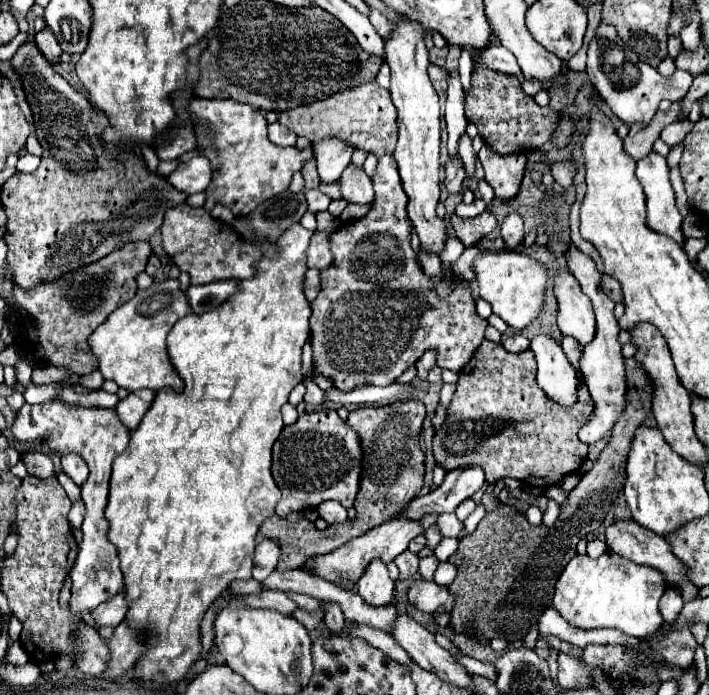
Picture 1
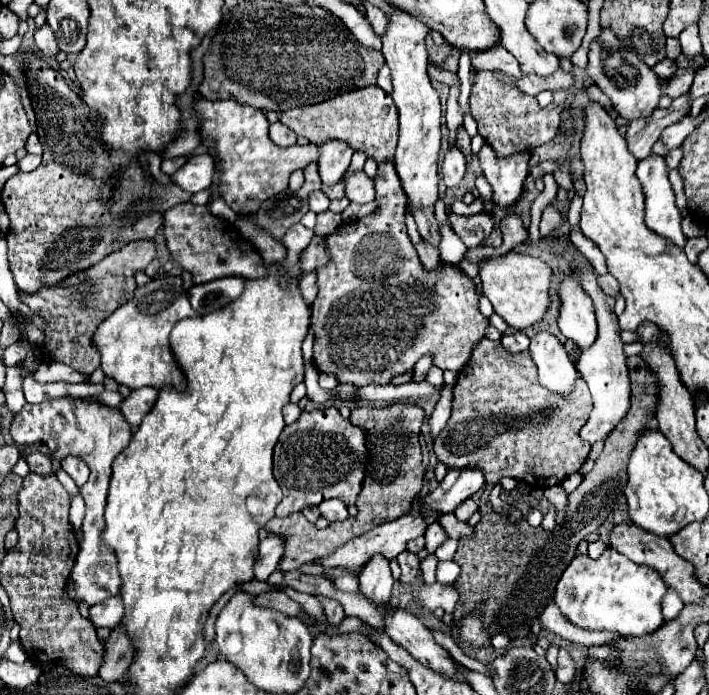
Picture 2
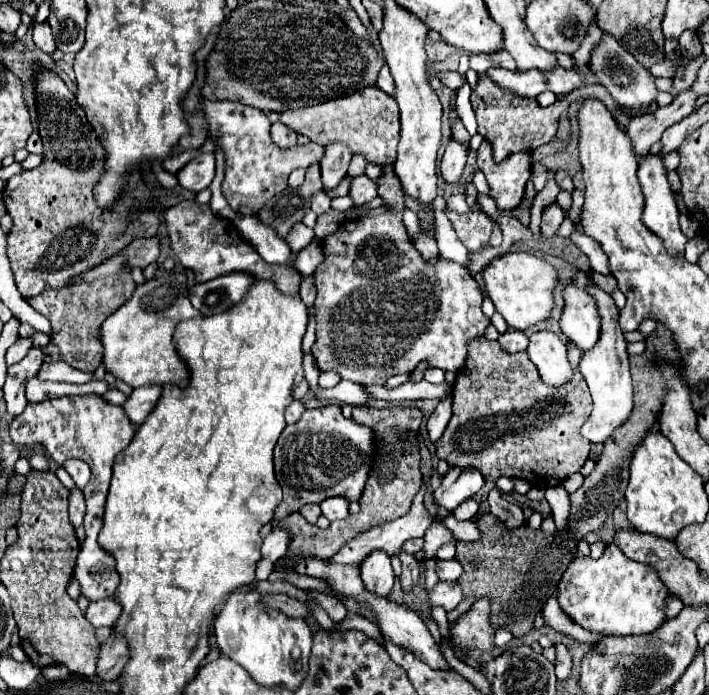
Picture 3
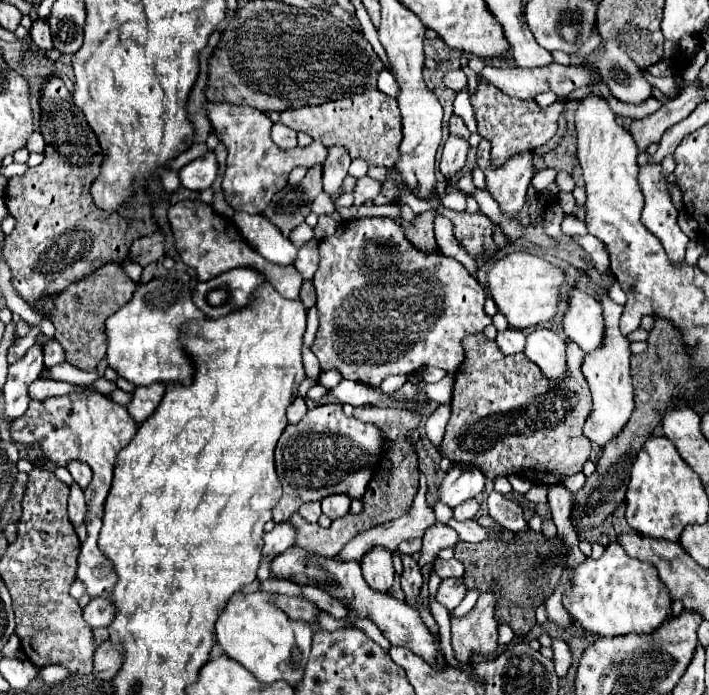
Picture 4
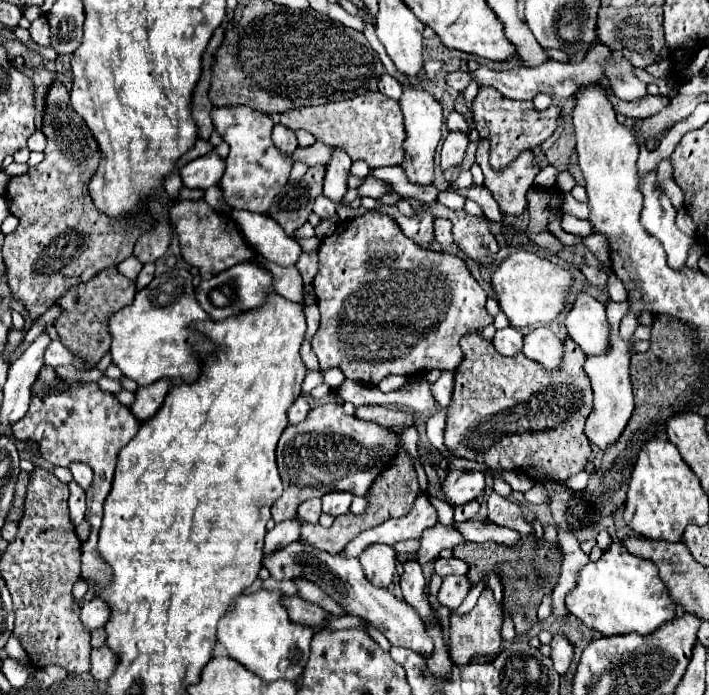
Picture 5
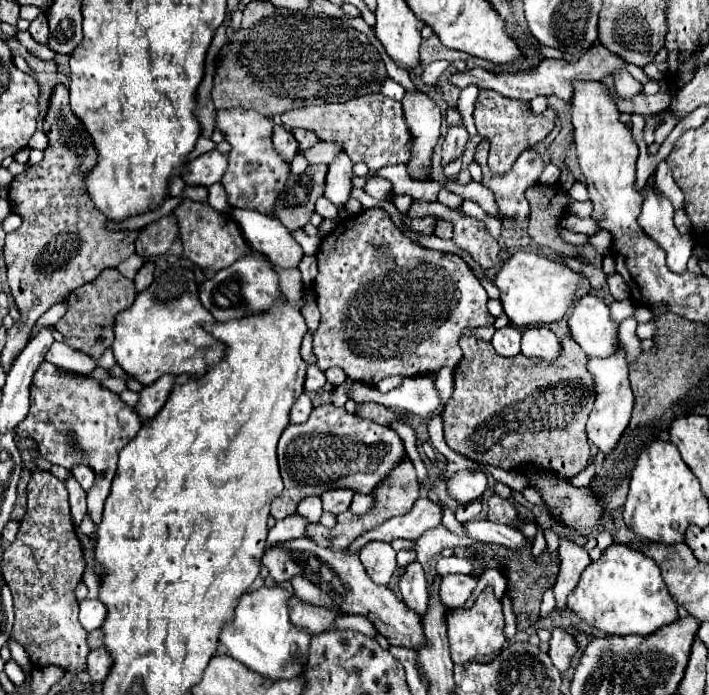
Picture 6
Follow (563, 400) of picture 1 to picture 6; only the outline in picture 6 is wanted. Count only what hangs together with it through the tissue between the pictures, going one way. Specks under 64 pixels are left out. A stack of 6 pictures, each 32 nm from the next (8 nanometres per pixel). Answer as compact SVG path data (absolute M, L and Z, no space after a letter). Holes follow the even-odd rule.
M532 326L522 332L522 354L554 364L560 356L560 340L548 326Z

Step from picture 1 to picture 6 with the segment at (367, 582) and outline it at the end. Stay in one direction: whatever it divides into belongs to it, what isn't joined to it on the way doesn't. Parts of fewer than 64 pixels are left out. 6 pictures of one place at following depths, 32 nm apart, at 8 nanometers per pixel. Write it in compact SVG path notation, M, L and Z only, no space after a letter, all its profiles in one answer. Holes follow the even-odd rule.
M370 542L366 548L360 552L360 562L366 568L368 576L382 586L388 586L394 570L398 568L396 564L396 552L390 544L386 542Z

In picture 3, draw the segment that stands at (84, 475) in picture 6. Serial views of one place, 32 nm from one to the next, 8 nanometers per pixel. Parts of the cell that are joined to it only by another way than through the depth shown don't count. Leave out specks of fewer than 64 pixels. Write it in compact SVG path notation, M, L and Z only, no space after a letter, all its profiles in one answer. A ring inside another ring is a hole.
M68 458L68 460L62 464L62 468L72 476L72 480L76 482L78 488L84 488L84 486L88 484L88 480L90 480L90 468L88 468L86 462L76 460L76 458Z

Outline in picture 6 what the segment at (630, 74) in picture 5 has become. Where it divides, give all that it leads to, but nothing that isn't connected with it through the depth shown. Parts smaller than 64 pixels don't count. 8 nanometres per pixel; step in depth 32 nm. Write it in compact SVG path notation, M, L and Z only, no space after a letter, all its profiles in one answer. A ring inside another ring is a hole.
M620 68L620 70L612 70L612 78L614 78L614 90L620 98L634 98L638 94L644 92L644 86L630 76L630 72L626 68Z

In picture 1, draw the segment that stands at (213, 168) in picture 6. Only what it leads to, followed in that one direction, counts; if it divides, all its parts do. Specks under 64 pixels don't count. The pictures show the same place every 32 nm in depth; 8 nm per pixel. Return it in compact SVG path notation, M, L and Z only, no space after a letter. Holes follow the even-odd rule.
M194 156L192 160L180 164L170 176L168 182L184 192L184 194L196 194L196 192L204 192L206 186L212 180L212 172L210 172L210 162L204 160L204 156Z

